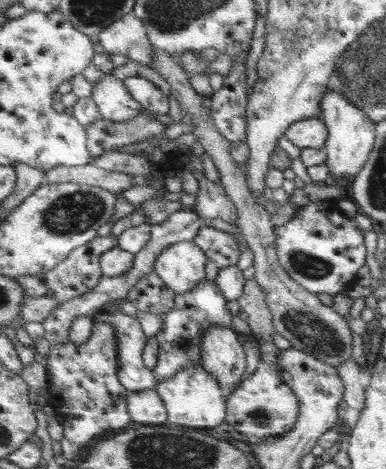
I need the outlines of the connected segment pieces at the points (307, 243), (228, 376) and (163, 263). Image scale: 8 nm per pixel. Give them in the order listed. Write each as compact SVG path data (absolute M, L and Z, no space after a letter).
M319 200L301 207L295 215L282 226L274 229L275 247L277 257L282 268L288 276L295 280L301 287L304 287L312 294L325 294L335 296L339 293L346 293L357 280L356 273L365 264L366 246L364 235L354 226L350 218L344 216L336 203L331 200Z
M210 326L203 334L202 366L215 376L229 394L240 382L246 366L244 348L234 330Z
M196 241L173 244L157 258L155 271L177 294L194 291L206 276L202 251Z

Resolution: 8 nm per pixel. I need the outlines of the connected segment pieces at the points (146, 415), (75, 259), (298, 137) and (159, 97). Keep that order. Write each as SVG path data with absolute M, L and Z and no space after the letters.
M157 389L131 392L128 402L135 421L145 425L169 425L169 410Z
M113 233L98 236L86 246L76 248L64 262L45 273L44 279L54 297L66 303L99 286L104 275L100 266L102 257L119 246L119 238Z
M305 118L293 122L283 135L300 149L324 148L328 131L321 118Z
M136 76L127 78L125 84L146 110L167 117L170 112L170 96L166 96L152 80Z

